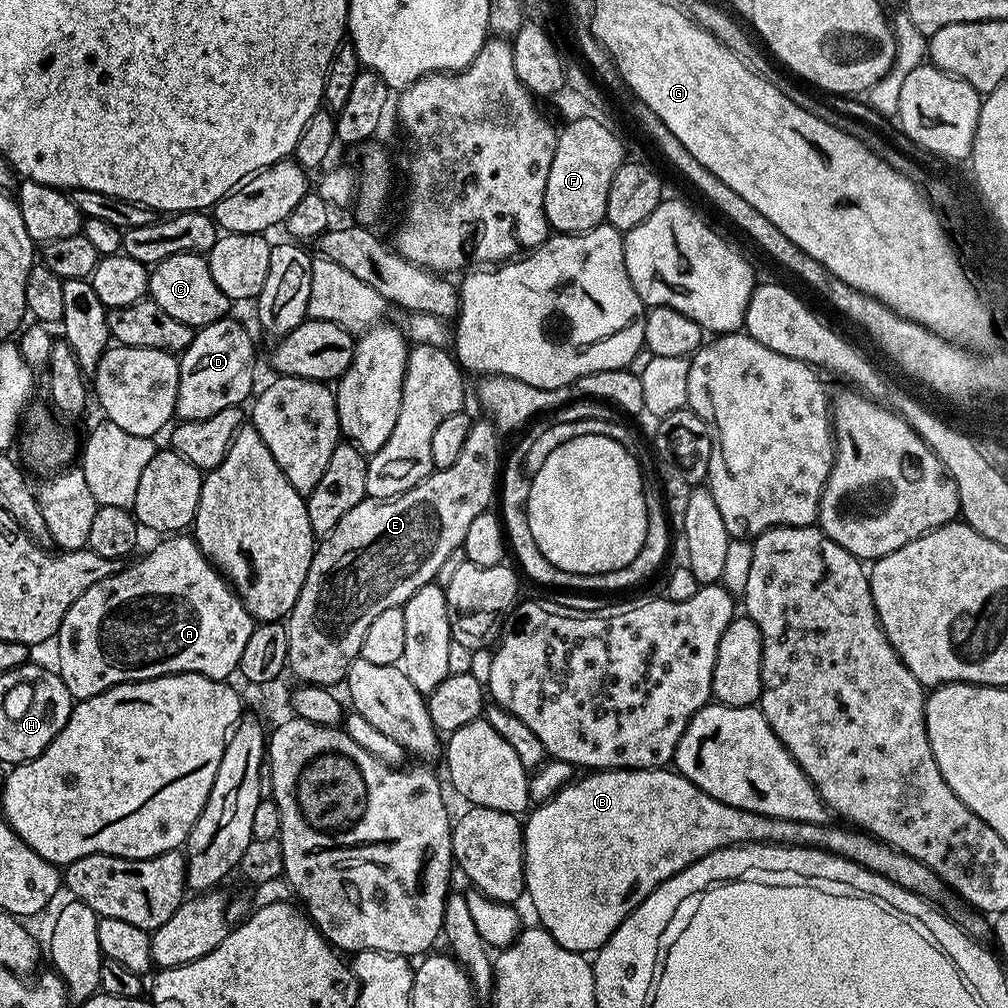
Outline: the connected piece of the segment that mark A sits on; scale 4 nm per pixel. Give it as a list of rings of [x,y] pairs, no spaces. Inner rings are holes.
[[[172,534],[161,540],[164,541],[153,552],[146,553],[141,560],[133,559],[131,561],[133,564],[129,568],[124,568],[121,572],[114,573],[113,576],[105,575],[97,584],[90,586],[72,603],[70,610],[66,610],[60,623],[60,630],[54,637],[54,645],[56,644],[56,660],[60,663],[58,675],[62,678],[68,693],[72,695],[73,701],[89,700],[119,684],[132,684],[135,680],[153,680],[159,676],[177,676],[180,672],[193,672],[211,680],[227,681],[228,675],[239,669],[242,650],[254,627],[252,615],[248,613],[246,606],[236,595],[232,585],[224,579],[220,569],[204,557],[203,550],[196,545],[191,535]]]

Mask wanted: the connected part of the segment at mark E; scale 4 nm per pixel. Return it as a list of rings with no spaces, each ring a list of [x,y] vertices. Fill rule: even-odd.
[[[491,422],[473,423],[470,434],[466,438],[466,446],[462,446],[462,454],[458,454],[458,459],[454,461],[454,466],[446,466],[439,470],[434,470],[425,480],[418,482],[418,486],[414,486],[410,490],[406,490],[401,496],[396,496],[392,500],[373,500],[366,498],[362,502],[358,502],[358,506],[354,506],[354,510],[350,510],[342,518],[342,522],[338,522],[338,526],[334,526],[334,530],[329,532],[327,536],[319,541],[318,547],[312,553],[312,565],[310,566],[310,574],[306,574],[306,582],[302,586],[302,594],[298,594],[298,602],[292,607],[292,613],[286,617],[288,626],[288,668],[297,676],[300,682],[305,685],[323,685],[335,686],[340,680],[343,681],[348,674],[348,667],[352,661],[357,659],[362,650],[362,642],[366,638],[366,630],[370,630],[370,622],[374,622],[374,618],[378,618],[378,614],[382,614],[382,610],[390,610],[391,608],[399,608],[404,605],[410,597],[422,586],[433,583],[442,564],[450,558],[454,550],[458,550],[463,545],[466,538],[466,529],[470,527],[470,522],[474,522],[474,518],[478,518],[478,514],[489,511],[491,502],[498,492],[498,473],[502,468],[502,454],[500,456],[500,444],[496,441],[498,431],[495,424]]]

